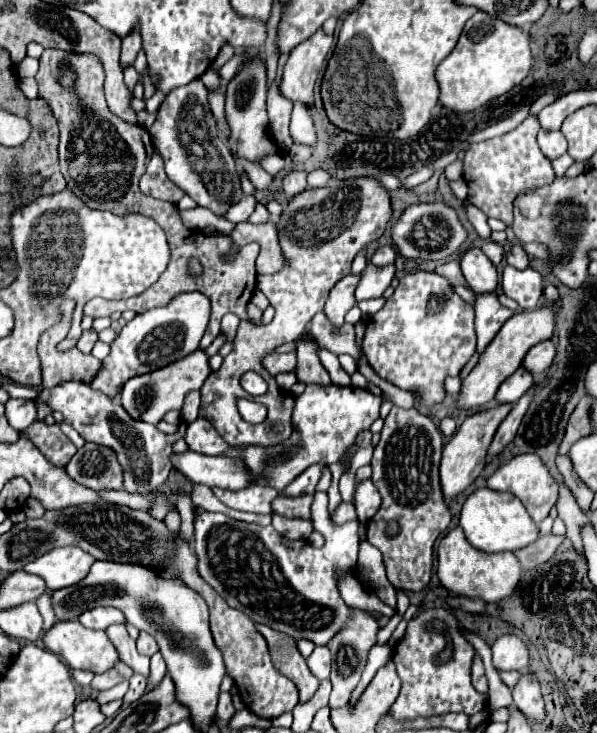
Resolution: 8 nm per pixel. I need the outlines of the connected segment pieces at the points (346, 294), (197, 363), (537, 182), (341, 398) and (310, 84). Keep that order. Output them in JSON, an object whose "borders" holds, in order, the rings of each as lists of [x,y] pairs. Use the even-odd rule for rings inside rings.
{"borders":[[[[360,274],[344,276],[340,282],[336,282],[336,286],[332,288],[332,292],[326,300],[324,314],[332,320],[332,324],[336,328],[340,328],[344,324],[344,314],[356,304],[354,302],[354,288],[356,288],[358,280],[360,280]]],[[[196,350],[194,354],[182,358],[174,364],[168,364],[166,368],[130,378],[120,394],[120,404],[134,420],[142,420],[142,422],[156,426],[168,410],[180,410],[184,396],[190,390],[200,390],[200,386],[204,384],[204,378],[208,378],[208,376],[210,376],[208,356],[202,350]]],[[[528,116],[512,132],[472,144],[464,158],[464,180],[468,184],[468,200],[474,206],[478,206],[488,218],[502,220],[508,228],[512,226],[516,194],[552,184],[556,178],[550,160],[544,158],[542,150],[538,148],[536,142],[538,130],[540,130],[538,118]]],[[[306,384],[306,390],[296,398],[292,412],[292,434],[284,442],[276,446],[228,446],[224,452],[226,458],[242,460],[246,470],[256,474],[256,486],[272,486],[278,492],[284,490],[296,476],[300,476],[308,466],[316,462],[332,464],[342,462],[344,472],[350,468],[348,448],[354,444],[354,438],[360,430],[368,430],[372,422],[378,418],[382,398],[372,392],[356,386],[320,386]]],[[[318,30],[290,52],[280,86],[288,100],[300,100],[306,106],[312,104],[314,84],[320,76],[320,70],[324,68],[324,60],[332,44],[334,38],[324,34],[324,30]]]]}

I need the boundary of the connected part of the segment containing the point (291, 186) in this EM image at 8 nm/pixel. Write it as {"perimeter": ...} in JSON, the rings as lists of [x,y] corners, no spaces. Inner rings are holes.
{"perimeter":[[[288,170],[282,178],[282,188],[286,192],[286,196],[298,194],[300,190],[306,190],[306,170]]]}

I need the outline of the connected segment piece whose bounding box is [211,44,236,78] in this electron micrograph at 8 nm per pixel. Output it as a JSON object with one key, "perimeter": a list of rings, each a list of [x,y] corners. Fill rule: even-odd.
{"perimeter":[[[226,44],[226,46],[222,47],[222,50],[220,50],[218,56],[214,60],[214,62],[211,64],[211,67],[213,70],[218,74],[219,78],[221,78],[219,70],[220,68],[230,59],[232,56],[236,53],[236,50],[232,48],[232,46]]]}

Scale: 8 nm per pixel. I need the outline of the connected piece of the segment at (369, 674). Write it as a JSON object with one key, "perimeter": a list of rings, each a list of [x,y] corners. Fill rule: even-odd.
{"perimeter":[[[386,642],[386,644],[376,644],[370,648],[368,652],[368,662],[366,662],[366,668],[364,668],[364,674],[362,674],[362,680],[358,684],[358,688],[354,690],[352,694],[352,702],[356,700],[356,696],[362,694],[362,690],[370,684],[370,680],[374,678],[374,674],[378,672],[378,668],[382,668],[392,656],[392,646]]]}

